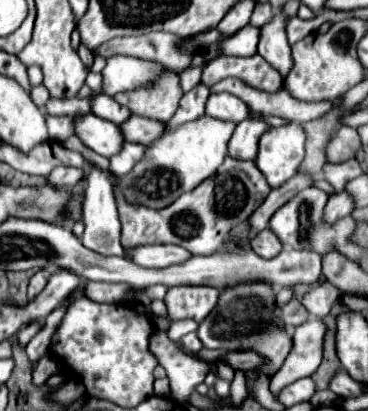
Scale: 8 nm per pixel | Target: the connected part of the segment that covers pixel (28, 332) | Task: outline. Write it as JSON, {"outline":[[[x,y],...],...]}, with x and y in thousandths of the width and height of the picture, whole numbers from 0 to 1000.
{"outline":[[[92,779],[92,788],[82,788],[82,793],[65,793],[54,808],[49,808],[49,827],[71,842],[103,808],[114,803],[114,783],[103,783],[103,779]]]}

